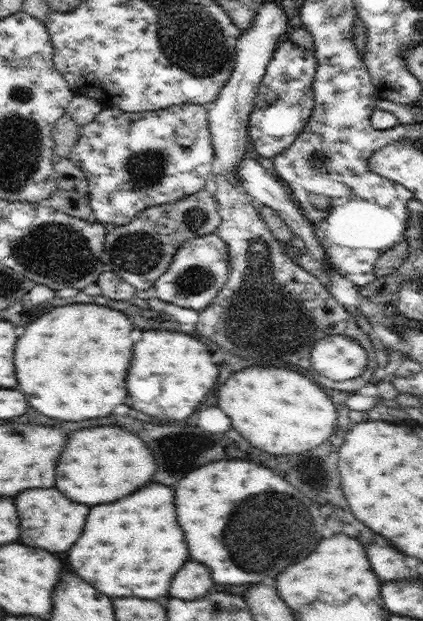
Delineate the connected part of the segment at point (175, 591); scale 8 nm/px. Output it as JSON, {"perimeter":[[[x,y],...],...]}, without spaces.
{"perimeter":[[[188,561],[174,577],[170,585],[170,595],[178,599],[198,599],[204,597],[216,583],[210,577],[208,567],[196,561]]]}

